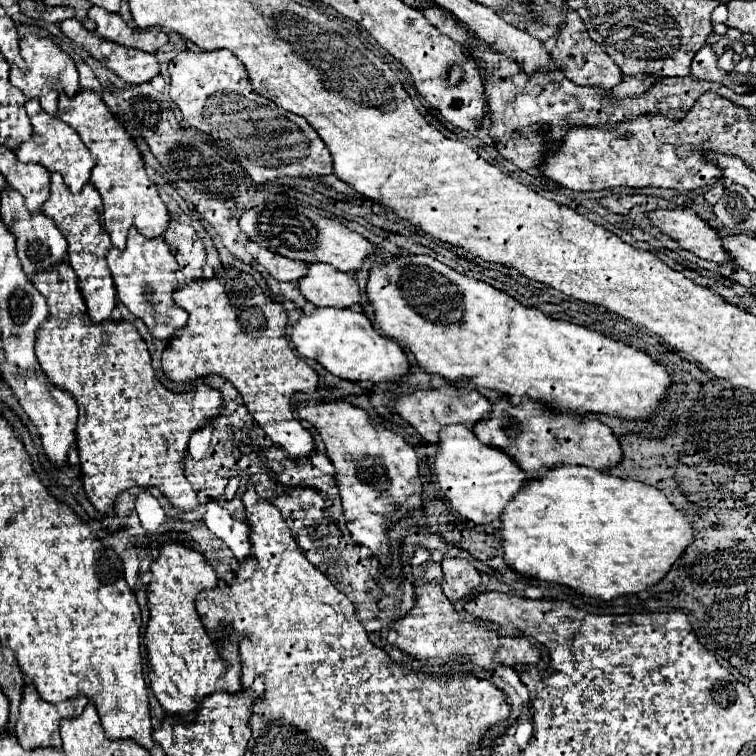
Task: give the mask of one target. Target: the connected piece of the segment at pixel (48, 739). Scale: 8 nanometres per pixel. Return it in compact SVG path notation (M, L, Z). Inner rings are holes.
M25 685L21 713L15 725L15 737L23 749L55 747L61 749L59 737L59 713L55 705L39 699L33 685Z

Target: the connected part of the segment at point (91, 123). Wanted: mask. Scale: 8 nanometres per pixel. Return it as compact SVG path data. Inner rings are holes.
M79 91L73 99L61 93L58 99L57 115L61 121L65 121L69 127L73 127L79 133L85 147L97 159L97 165L91 169L89 183L101 193L103 211L105 211L103 215L105 229L111 237L113 247L117 247L119 251L125 249L127 231L131 227L135 227L139 233L143 233L149 239L163 237L171 221L167 205L159 197L155 185L149 181L145 173L145 163L133 139L113 119L107 105L93 91Z

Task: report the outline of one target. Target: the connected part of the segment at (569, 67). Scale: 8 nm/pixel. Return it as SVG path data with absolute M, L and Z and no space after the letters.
M569 9L569 15L567 15L567 23L565 23L565 27L561 29L561 33L557 37L555 49L551 51L551 57L563 63L565 77L569 81L577 83L577 85L597 85L597 87L609 89L609 87L615 87L617 83L621 83L621 79L623 79L623 73L617 67L617 63L605 53L605 49L601 49L589 37L589 33L585 31L585 25L583 25L581 17L575 11L571 11L571 9Z

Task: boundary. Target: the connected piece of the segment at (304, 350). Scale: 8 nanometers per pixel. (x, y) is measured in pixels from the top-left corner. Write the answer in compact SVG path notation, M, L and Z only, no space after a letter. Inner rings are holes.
M317 307L311 315L301 315L293 325L291 341L303 359L315 359L329 373L349 381L395 381L409 373L409 363L397 341L377 333L373 323L357 311Z

